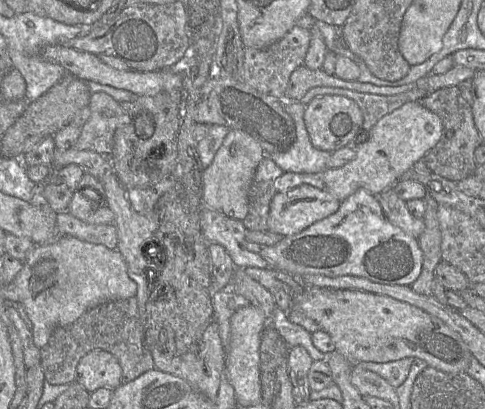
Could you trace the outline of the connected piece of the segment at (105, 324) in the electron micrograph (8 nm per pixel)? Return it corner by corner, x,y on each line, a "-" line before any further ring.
135,296
103,302
74,322
55,328
48,342
40,348
40,366
45,381
52,385
73,383
79,360
94,349
105,350
118,359
122,370
121,384
127,384
155,367
152,354
145,344
145,327

